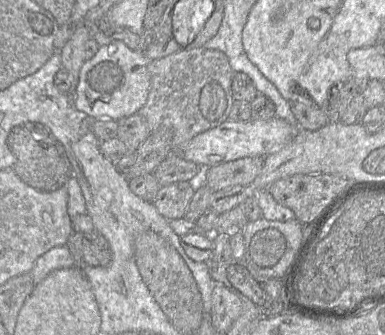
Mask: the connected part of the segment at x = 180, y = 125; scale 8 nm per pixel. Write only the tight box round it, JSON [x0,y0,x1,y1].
[137,48,234,153]

